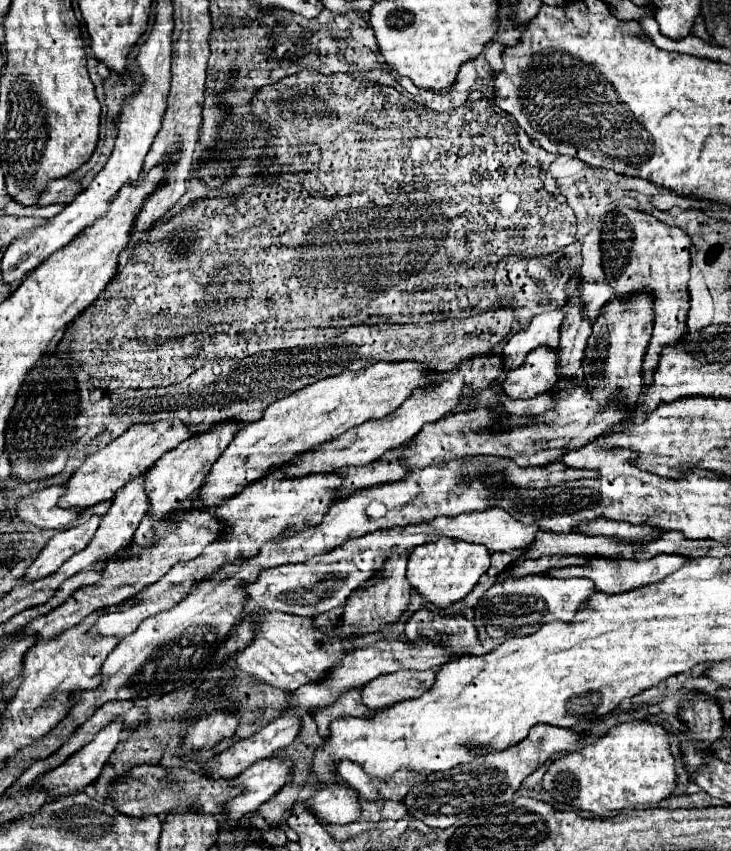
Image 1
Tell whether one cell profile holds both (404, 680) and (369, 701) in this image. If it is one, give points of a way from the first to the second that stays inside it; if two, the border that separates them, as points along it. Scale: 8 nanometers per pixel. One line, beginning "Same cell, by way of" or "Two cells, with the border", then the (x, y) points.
Same cell, by way of (372, 695)

